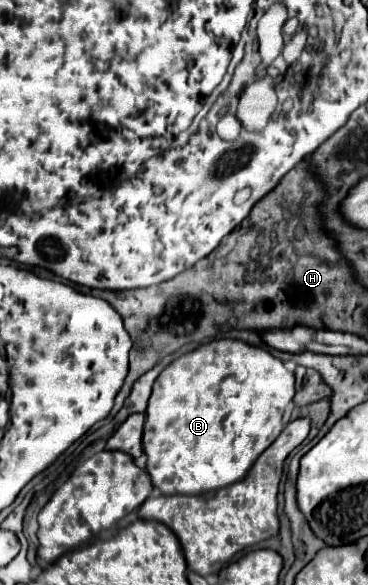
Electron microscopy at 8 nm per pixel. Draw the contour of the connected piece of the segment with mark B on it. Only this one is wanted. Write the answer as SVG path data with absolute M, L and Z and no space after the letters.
M221 339L181 355L161 371L145 411L143 449L147 453L147 473L153 487L165 495L197 495L241 481L257 457L283 431L283 411L293 395L293 373L267 349L237 339Z

